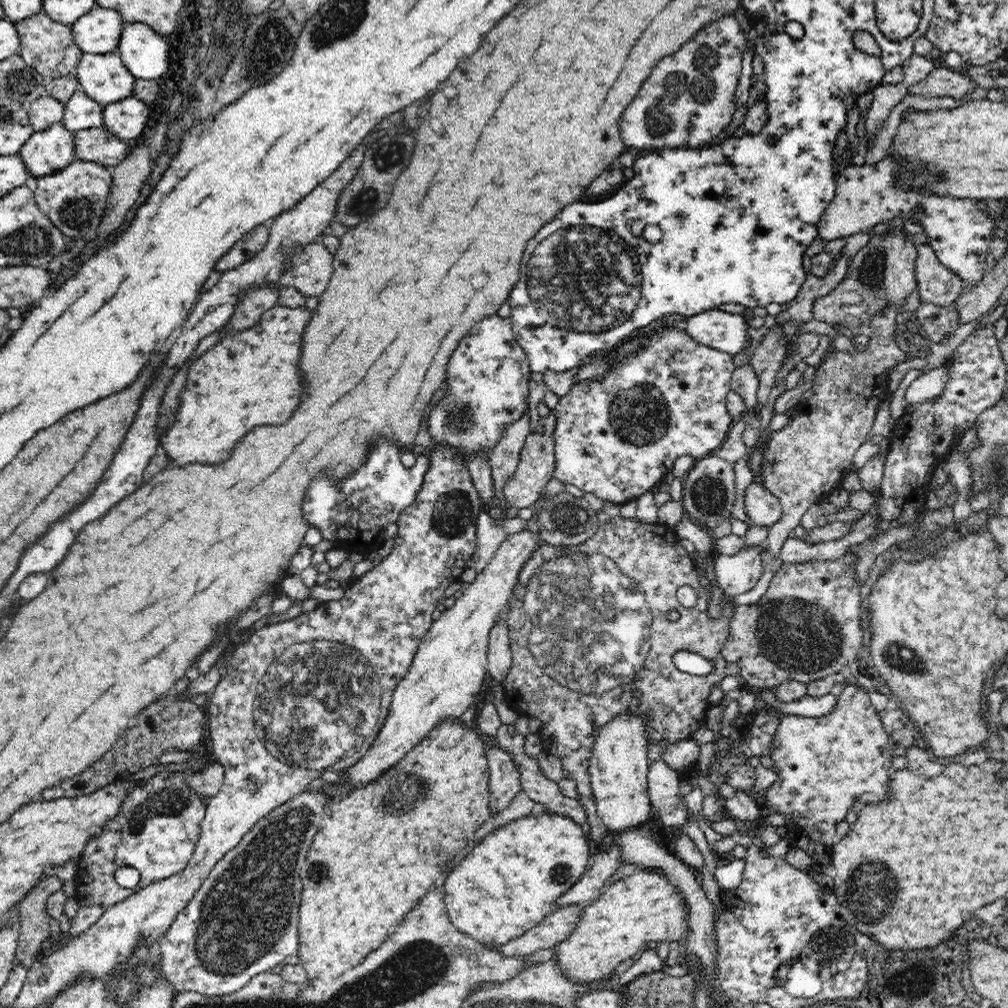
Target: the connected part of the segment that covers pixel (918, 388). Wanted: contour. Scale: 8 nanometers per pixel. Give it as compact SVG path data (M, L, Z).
M948 366L934 368L923 373L914 381L905 393L905 400L910 405L918 402L930 402L942 394L948 383Z

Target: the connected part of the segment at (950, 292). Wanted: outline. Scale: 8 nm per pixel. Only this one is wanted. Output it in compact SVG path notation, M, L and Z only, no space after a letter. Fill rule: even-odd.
M929 243L917 246L915 276L924 304L950 306L966 288L965 281L938 260Z

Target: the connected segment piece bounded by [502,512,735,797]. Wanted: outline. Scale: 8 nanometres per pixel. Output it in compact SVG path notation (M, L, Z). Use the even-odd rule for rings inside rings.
M616 512L610 522L600 524L596 534L590 536L586 542L582 542L580 545L554 546L548 543L540 544L536 548L536 553L531 557L531 560L523 567L519 575L519 582L516 584L513 594L509 599L509 608L506 612L509 647L511 648L511 667L502 684L505 700L511 708L519 713L528 717L534 716L534 718L541 720L538 734L543 750L560 760L562 776L576 781L578 794L593 797L588 760L592 756L592 746L594 746L594 740L596 740L600 728L608 724L614 716L620 716L622 712L633 712L636 716L647 716L646 736L649 743L653 744L661 740L668 740L669 744L680 742L680 740L688 740L692 738L696 730L704 725L704 720L706 720L704 716L706 716L706 708L708 708L708 696L712 692L712 686L718 684L726 676L726 666L728 666L729 662L720 654L722 654L722 648L724 648L726 638L729 635L731 619L735 616L734 606L730 602L722 600L722 616L716 618L716 620L711 618L708 612L708 604L711 602L711 597L710 594L703 591L703 586L701 586L700 578L697 574L695 560L691 552L686 551L685 547L680 544L680 538L676 534L674 526L671 527L662 522L648 524L638 518L621 517ZM684 585L688 585L698 592L698 602L694 607L686 608L678 602L676 592ZM568 610L580 610L580 628L568 626ZM672 610L677 610L681 615L681 618L676 620L676 622L668 620L668 615ZM682 650L701 654L714 661L715 670L710 672L710 674L706 674L706 676L696 676L678 670L672 656Z

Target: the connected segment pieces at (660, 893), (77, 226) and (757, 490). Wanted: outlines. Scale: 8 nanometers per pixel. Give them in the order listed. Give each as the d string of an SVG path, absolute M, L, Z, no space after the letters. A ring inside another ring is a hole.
M640 870L631 876L625 876L610 886L603 888L601 895L583 908L576 928L566 936L566 940L558 942L557 959L553 959L560 975L565 975L574 983L593 983L611 976L620 962L628 960L646 942L678 942L683 945L688 936L688 905L684 897L676 891L674 885L666 879L666 875L656 870Z
M76 158L72 164L66 165L66 168L38 177L33 193L41 212L70 242L89 238L98 224L102 223L113 181L111 173L111 169L102 164Z
M756 482L745 489L744 508L748 518L758 526L771 526L780 520L782 505L766 487Z

